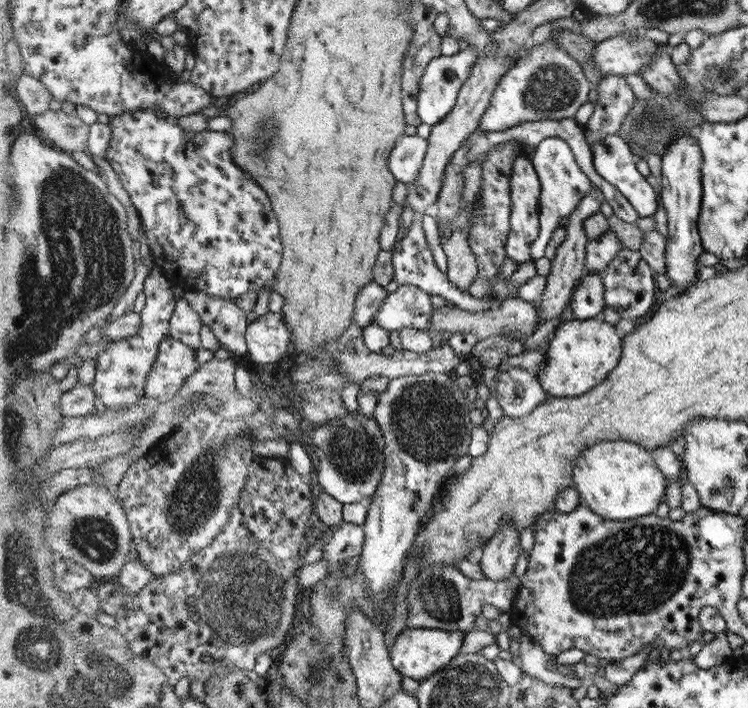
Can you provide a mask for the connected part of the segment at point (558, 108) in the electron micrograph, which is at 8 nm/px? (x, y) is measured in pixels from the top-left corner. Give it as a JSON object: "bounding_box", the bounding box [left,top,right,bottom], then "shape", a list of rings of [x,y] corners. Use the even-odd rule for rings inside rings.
{"bounding_box":[477,29,591,132],"shape":[[[560,29],[552,31],[544,44],[532,46],[532,52],[518,60],[500,79],[477,128],[502,132],[522,122],[574,118],[576,111],[588,100],[591,84],[586,80],[584,66],[556,44],[558,31]]]}

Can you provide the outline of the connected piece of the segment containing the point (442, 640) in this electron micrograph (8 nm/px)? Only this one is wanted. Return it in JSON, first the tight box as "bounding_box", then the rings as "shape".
{"bounding_box":[390,628,466,683],"shape":[[[406,628],[397,636],[396,642],[390,649],[392,664],[400,674],[420,683],[421,680],[427,680],[438,670],[445,668],[461,652],[466,633],[463,630]]]}

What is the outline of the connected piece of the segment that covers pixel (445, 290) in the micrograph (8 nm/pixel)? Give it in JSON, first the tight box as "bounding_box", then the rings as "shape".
{"bounding_box":[392,220,492,312],"shape":[[[420,220],[407,228],[405,235],[398,239],[397,244],[392,251],[392,264],[394,270],[394,278],[400,285],[413,285],[420,290],[427,292],[429,295],[438,295],[448,299],[454,308],[470,312],[490,312],[492,307],[487,299],[476,299],[468,292],[462,292],[456,286],[452,285],[446,274],[435,264],[430,247],[427,244],[427,238],[423,225]]]}

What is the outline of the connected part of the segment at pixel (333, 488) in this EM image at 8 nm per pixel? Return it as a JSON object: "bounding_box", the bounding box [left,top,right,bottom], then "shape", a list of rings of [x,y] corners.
{"bounding_box":[308,411,385,505],"shape":[[[361,411],[349,413],[344,418],[337,418],[323,424],[309,426],[310,436],[308,436],[308,453],[314,462],[317,472],[318,482],[324,492],[327,492],[332,498],[338,500],[343,505],[353,502],[368,503],[377,492],[381,484],[382,473],[385,470],[385,437],[384,431],[378,426],[373,416],[364,416]]]}

